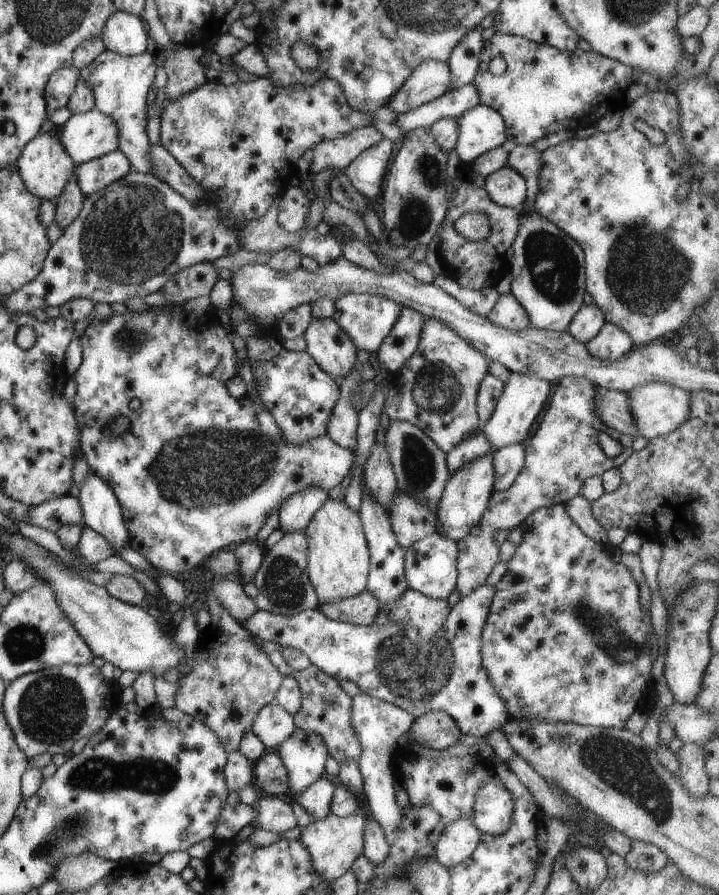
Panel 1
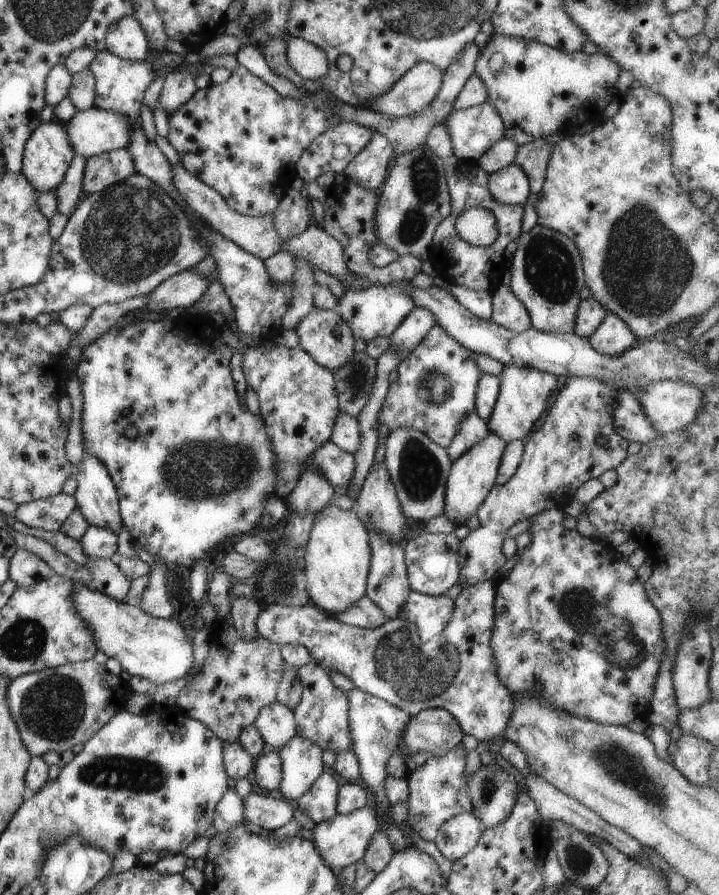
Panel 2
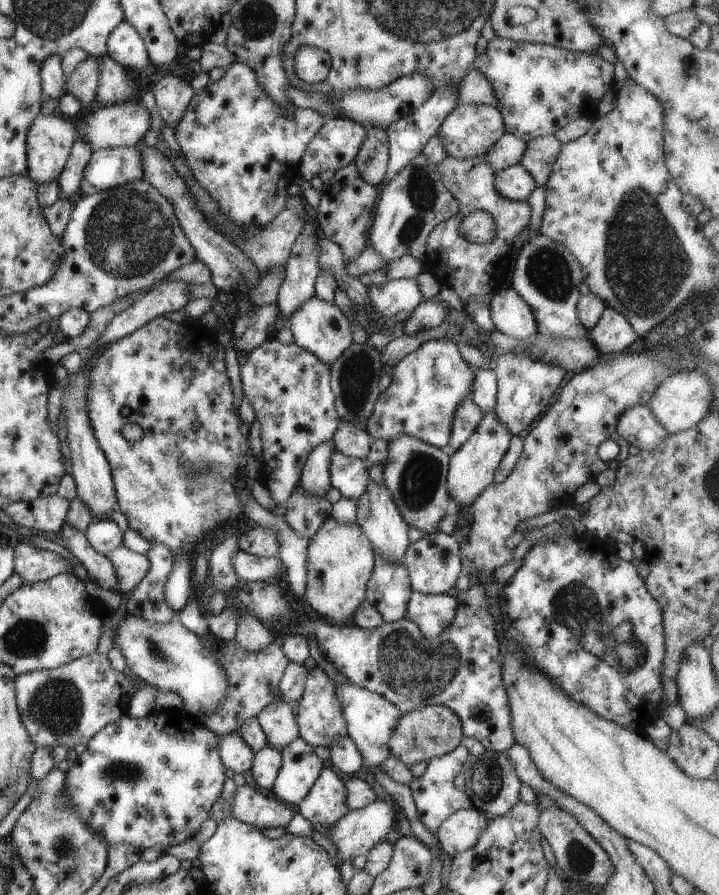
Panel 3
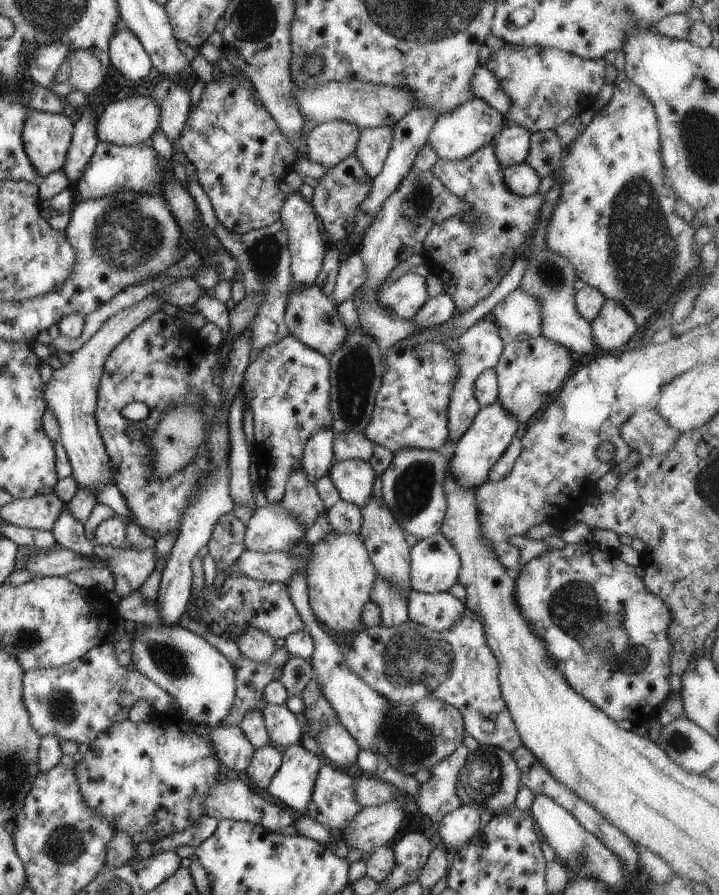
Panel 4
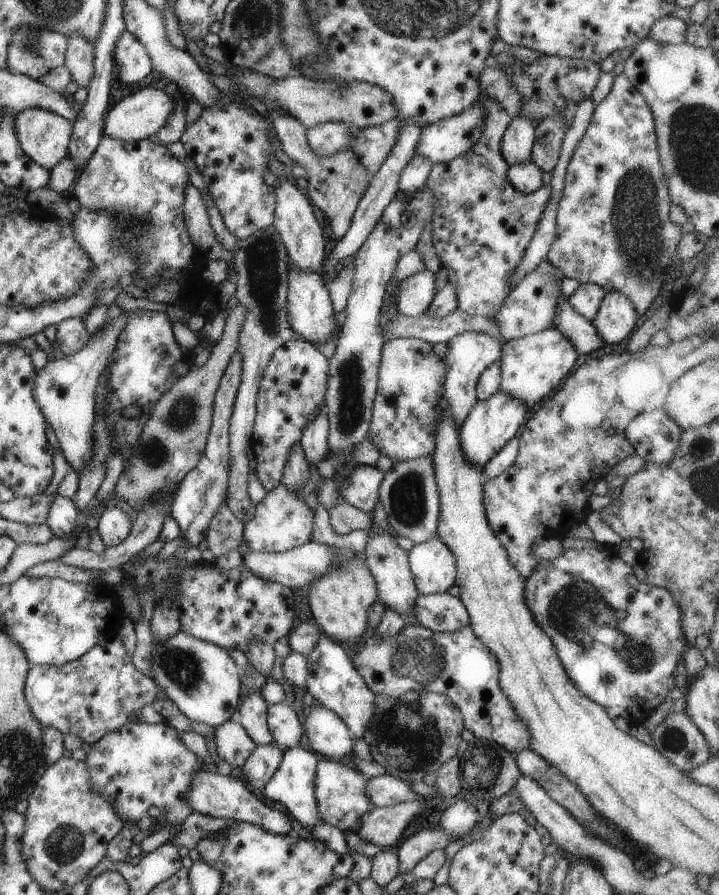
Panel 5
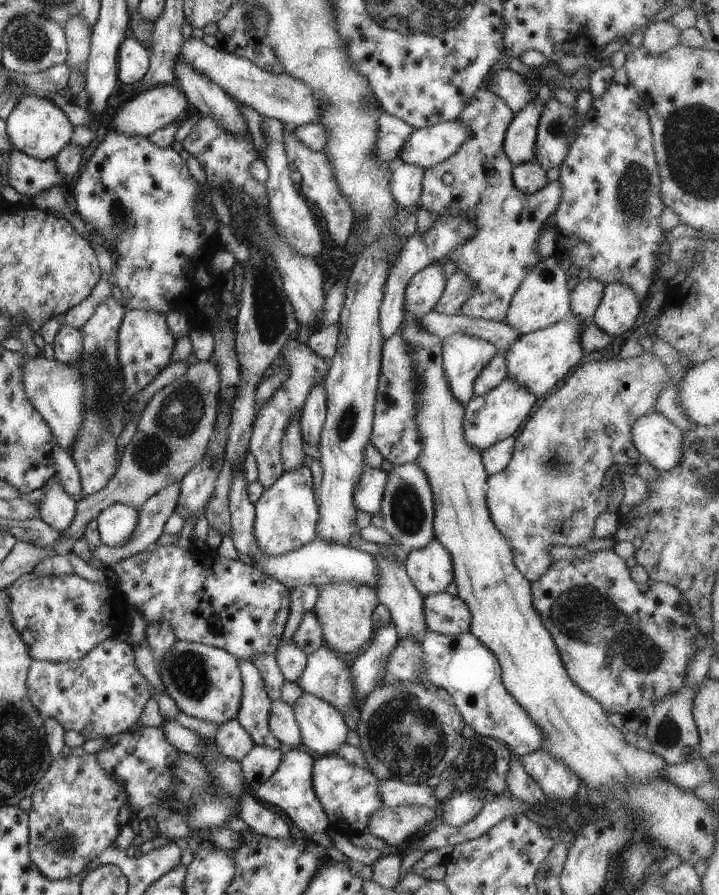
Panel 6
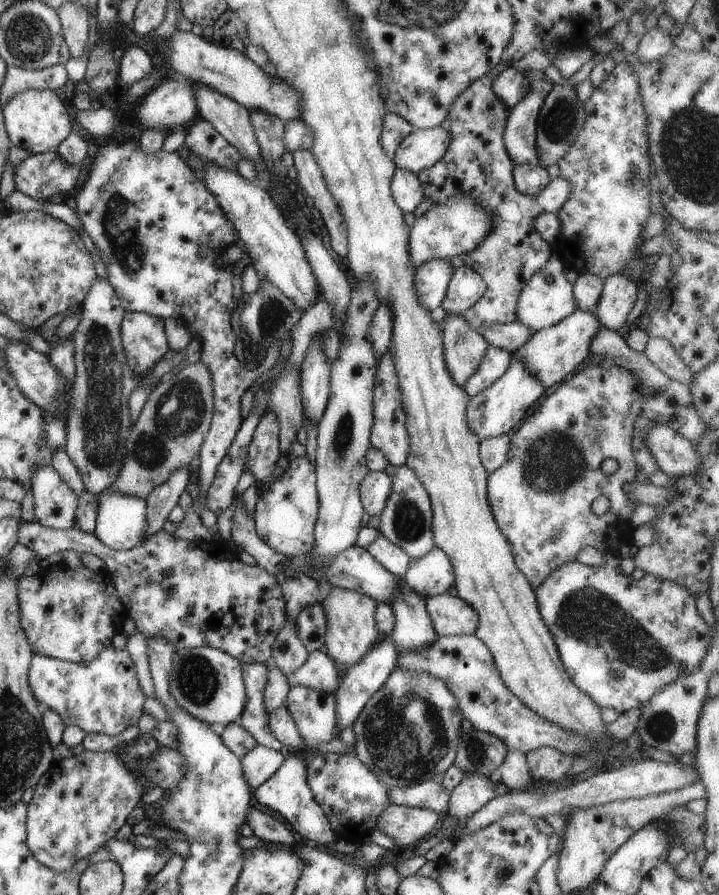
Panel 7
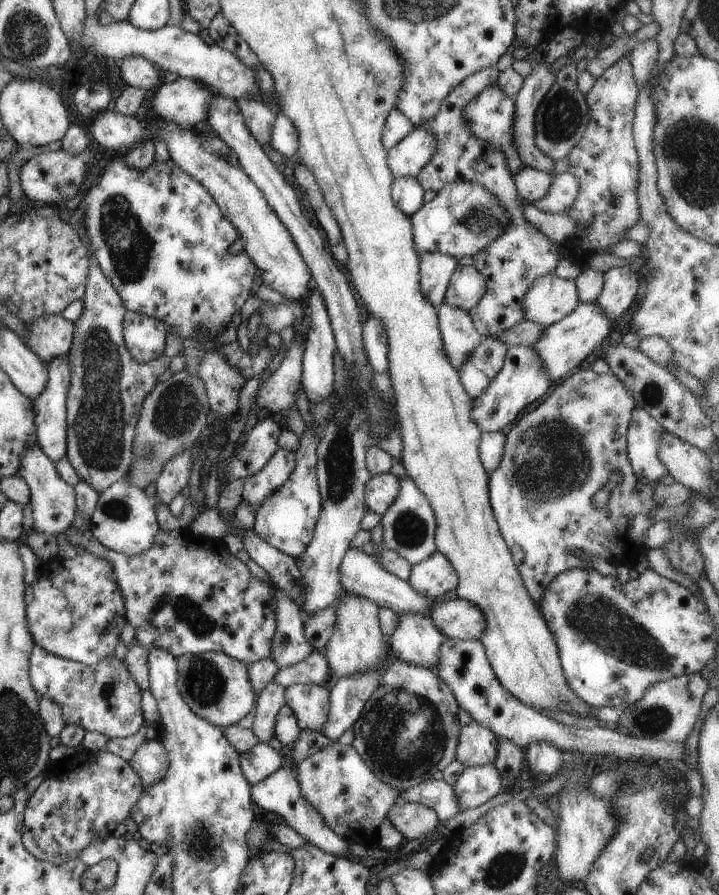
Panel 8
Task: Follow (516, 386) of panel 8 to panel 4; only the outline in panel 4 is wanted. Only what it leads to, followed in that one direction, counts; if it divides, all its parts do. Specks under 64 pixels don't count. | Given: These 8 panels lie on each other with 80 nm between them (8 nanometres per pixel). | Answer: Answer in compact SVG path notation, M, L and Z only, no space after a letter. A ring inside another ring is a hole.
M491 402L488 406L480 406L479 412L473 416L471 424L467 426L467 431L457 440L455 452L449 468L455 478L455 482L463 488L477 488L487 480L487 472L509 446L509 442L515 437L517 426L520 423L499 406L499 402Z

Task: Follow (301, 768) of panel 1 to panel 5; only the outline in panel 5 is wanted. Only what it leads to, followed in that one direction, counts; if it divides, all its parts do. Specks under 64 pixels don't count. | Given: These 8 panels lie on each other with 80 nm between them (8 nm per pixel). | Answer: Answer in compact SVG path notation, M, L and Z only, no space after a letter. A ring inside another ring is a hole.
M295 746L282 752L281 763L275 773L263 784L261 795L271 802L278 802L297 822L308 831L319 824L319 812L314 796L314 775L317 765L315 754L305 747Z

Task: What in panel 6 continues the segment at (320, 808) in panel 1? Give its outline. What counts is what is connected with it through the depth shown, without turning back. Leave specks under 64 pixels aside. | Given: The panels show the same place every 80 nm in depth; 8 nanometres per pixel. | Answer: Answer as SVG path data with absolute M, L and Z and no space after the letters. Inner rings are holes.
M336 754L314 756L311 774L312 789L327 817L328 827L349 840L363 832L370 814L383 806L376 789L376 776Z

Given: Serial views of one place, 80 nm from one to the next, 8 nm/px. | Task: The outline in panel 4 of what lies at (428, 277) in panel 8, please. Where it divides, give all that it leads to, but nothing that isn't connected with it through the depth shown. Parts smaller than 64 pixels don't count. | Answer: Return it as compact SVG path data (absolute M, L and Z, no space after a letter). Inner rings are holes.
M410 271L403 274L387 288L379 290L377 303L397 318L411 319L429 298L425 279L426 273L419 275L416 271Z

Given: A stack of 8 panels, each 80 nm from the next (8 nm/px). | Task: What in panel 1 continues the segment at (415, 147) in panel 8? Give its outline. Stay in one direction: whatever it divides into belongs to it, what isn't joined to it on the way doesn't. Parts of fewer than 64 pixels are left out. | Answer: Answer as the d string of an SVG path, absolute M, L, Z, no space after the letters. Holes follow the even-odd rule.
M475 105L457 118L455 152L461 163L471 164L480 154L507 143L503 117L485 105Z

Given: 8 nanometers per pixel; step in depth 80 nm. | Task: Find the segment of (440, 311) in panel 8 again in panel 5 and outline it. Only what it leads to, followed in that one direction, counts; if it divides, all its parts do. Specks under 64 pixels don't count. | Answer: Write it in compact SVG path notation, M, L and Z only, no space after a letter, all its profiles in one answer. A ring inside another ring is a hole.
M465 332L449 338L447 342L447 352L443 356L443 378L442 378L442 399L447 406L445 412L453 418L455 428L461 428L465 416L469 410L475 406L478 400L475 394L475 384L479 374L490 366L495 360L499 359L502 342L481 334L481 332Z

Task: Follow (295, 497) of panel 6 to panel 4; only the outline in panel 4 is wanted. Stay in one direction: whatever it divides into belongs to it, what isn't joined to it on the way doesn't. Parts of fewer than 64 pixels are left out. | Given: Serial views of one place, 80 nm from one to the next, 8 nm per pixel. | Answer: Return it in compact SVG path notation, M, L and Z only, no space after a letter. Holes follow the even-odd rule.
M279 500L267 501L263 507L255 508L244 526L244 549L261 553L288 552L291 546L295 546L299 540L304 540L303 534L305 530L299 524L299 518L293 518Z

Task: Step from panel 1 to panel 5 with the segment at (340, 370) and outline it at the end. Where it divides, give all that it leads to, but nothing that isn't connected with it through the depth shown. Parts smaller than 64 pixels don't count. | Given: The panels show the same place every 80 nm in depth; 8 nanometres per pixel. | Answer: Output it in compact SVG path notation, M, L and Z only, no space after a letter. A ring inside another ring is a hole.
M287 264L287 320L289 326L294 332L297 332L303 341L312 344L321 344L325 340L329 340L337 326L333 310L331 310L331 302L328 296L328 290L323 285L323 280L319 272L303 272L291 264Z

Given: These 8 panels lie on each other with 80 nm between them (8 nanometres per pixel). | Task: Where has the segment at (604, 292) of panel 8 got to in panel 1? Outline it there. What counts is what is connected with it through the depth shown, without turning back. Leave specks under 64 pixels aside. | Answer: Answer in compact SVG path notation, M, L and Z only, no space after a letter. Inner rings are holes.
M603 323L597 334L584 345L587 352L604 361L616 361L631 350L631 339L616 326Z

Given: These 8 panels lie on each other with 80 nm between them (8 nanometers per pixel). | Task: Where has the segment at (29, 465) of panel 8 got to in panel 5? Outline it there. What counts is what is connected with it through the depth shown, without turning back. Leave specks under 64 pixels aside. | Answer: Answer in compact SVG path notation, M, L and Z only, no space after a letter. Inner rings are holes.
M58 494L52 495L51 498L53 500L49 502L51 506L49 506L45 524L53 532L54 536L65 540L67 536L71 536L75 532L78 511L71 498L63 498L63 496L59 496Z

